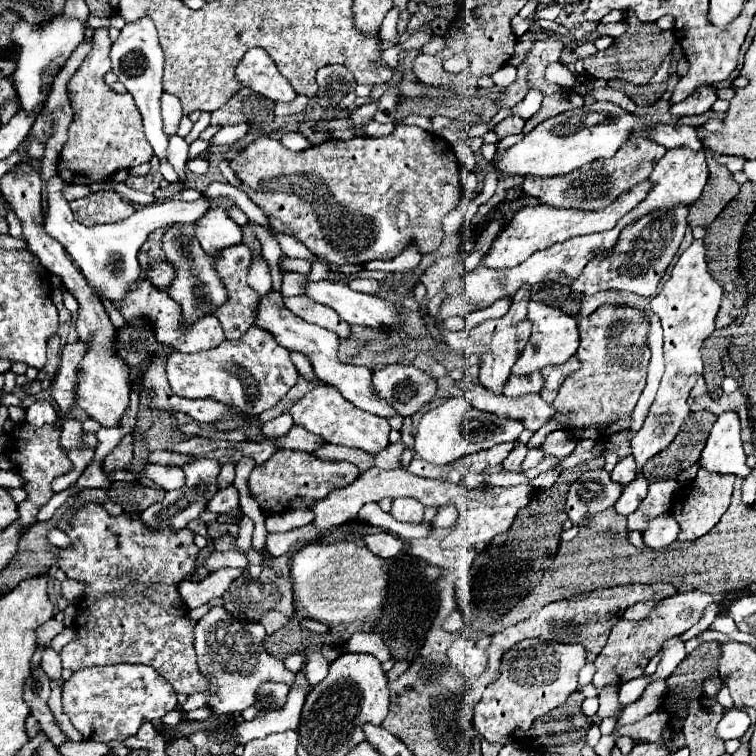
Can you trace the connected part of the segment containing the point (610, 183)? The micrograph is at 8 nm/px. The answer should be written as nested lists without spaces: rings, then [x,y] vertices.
[[[629,135],[625,141],[625,147],[621,147],[615,157],[611,159],[597,159],[595,163],[589,163],[569,175],[555,177],[555,179],[525,179],[523,191],[541,203],[553,205],[553,207],[565,207],[565,209],[581,209],[581,211],[597,211],[607,205],[611,205],[621,193],[629,191],[633,185],[649,179],[653,167],[657,161],[665,155],[665,147],[659,143],[653,143],[651,139],[643,135]]]

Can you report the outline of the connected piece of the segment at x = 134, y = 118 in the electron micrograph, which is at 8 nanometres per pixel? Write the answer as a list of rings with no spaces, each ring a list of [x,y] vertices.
[[[101,27],[93,31],[93,47],[77,73],[69,81],[69,101],[75,111],[75,119],[69,127],[69,139],[59,155],[59,175],[67,183],[91,185],[111,179],[119,169],[131,169],[151,161],[153,149],[149,147],[141,113],[129,93],[115,93],[107,87],[103,77],[111,71],[109,59],[109,29]]]

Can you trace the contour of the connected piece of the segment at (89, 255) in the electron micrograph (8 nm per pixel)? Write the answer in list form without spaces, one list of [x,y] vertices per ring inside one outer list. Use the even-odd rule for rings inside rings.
[[[59,175],[51,177],[45,183],[47,211],[43,215],[43,229],[45,229],[45,233],[49,233],[55,241],[59,241],[65,247],[65,251],[71,255],[73,263],[83,271],[83,275],[87,277],[91,287],[99,293],[99,297],[105,297],[109,301],[121,299],[125,295],[125,291],[129,289],[129,283],[133,283],[141,277],[137,253],[151,231],[155,231],[157,227],[173,225],[173,223],[193,223],[205,213],[207,207],[211,207],[213,203],[221,205],[225,201],[225,197],[219,197],[215,201],[199,197],[193,203],[185,203],[181,199],[165,199],[165,201],[147,205],[143,209],[137,209],[135,215],[131,215],[125,221],[97,225],[97,227],[85,227],[73,219],[69,203],[63,197],[63,187],[65,187],[65,181]]]

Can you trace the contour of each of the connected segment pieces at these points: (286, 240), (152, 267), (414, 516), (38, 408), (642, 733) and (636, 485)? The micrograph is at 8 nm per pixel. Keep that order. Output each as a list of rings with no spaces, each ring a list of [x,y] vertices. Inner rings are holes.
[[[275,235],[275,239],[279,241],[281,249],[284,255],[293,258],[307,258],[310,259],[313,257],[312,253],[309,253],[303,243],[299,243],[295,237],[291,235]]]
[[[151,259],[149,261],[149,271],[147,271],[147,281],[153,285],[153,287],[159,287],[159,291],[163,293],[169,293],[169,287],[171,287],[171,281],[175,277],[175,269],[171,263],[167,261],[157,261],[157,259]]]
[[[399,497],[399,499],[393,501],[393,507],[391,507],[389,513],[397,521],[403,521],[403,523],[421,523],[423,521],[423,511],[425,511],[425,507],[421,503],[417,503],[417,499]]]
[[[35,401],[27,411],[25,411],[25,423],[33,427],[41,427],[47,423],[55,423],[57,413],[51,401]]]
[[[665,711],[653,712],[641,721],[620,727],[616,733],[616,739],[628,736],[633,740],[664,744],[662,730],[667,725],[668,720],[669,713]]]
[[[639,475],[633,483],[625,485],[623,495],[619,497],[619,501],[617,501],[617,505],[615,505],[617,513],[619,513],[619,515],[625,515],[625,517],[631,515],[631,513],[639,507],[641,499],[645,499],[647,487],[649,487],[649,481],[645,481],[643,475]]]

